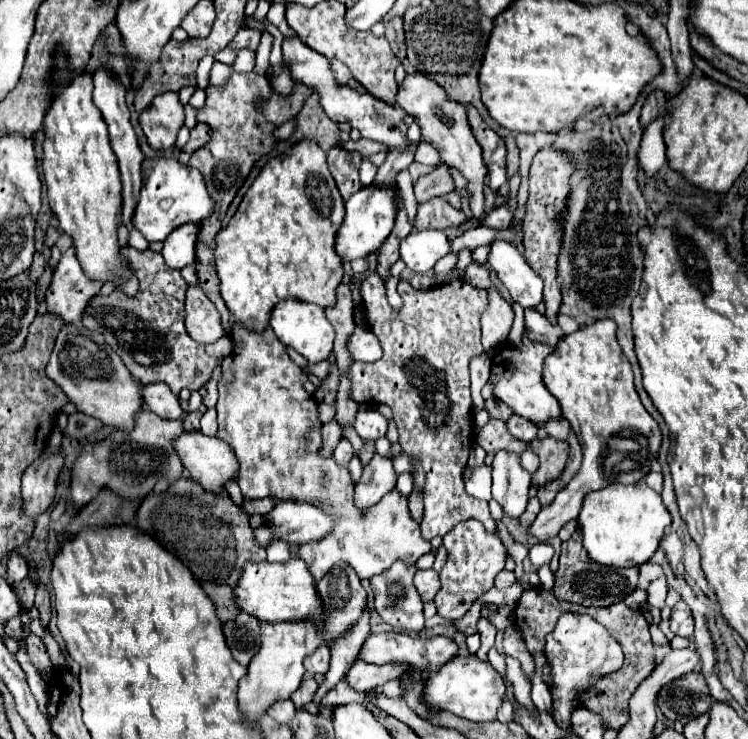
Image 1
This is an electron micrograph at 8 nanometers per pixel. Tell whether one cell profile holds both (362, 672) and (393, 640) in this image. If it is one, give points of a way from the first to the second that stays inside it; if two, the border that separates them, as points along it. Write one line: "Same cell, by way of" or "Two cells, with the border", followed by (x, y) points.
Two cells, with the border (359, 658), (362, 658), (363, 662), (373, 663), (376, 665), (383, 665), (386, 663), (393, 662), (405, 663), (406, 665), (408, 665), (410, 669)

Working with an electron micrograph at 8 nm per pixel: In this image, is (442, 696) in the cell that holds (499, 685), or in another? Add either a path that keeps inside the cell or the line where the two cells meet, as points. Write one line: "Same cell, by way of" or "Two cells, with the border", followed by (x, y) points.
Same cell, by way of (450, 691)

